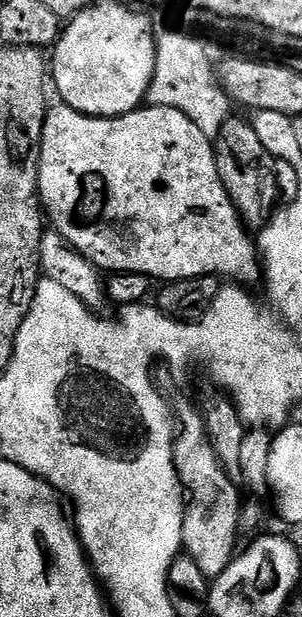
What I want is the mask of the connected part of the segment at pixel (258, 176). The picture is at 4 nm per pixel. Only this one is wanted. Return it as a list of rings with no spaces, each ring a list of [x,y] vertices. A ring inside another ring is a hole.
[[[230,118],[215,137],[217,169],[223,186],[228,190],[231,202],[241,216],[241,222],[249,230],[260,230],[265,227],[278,211],[277,195],[281,188],[277,185],[278,161],[263,146],[259,134],[255,134],[248,119]]]

